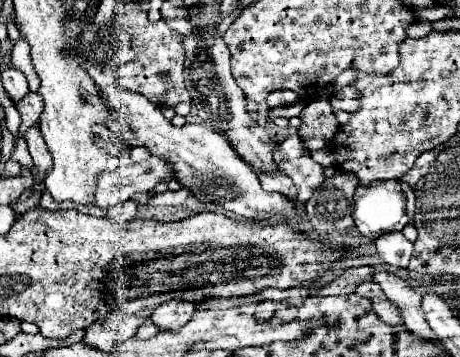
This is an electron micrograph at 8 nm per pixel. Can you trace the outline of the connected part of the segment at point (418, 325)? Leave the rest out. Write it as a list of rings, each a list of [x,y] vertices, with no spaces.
[[[379,266],[373,268],[373,280],[383,288],[383,292],[389,296],[389,300],[399,308],[399,314],[403,314],[405,326],[419,338],[419,340],[437,340],[429,324],[425,322],[423,310],[421,310],[421,294],[411,288],[403,278],[395,276],[393,272],[387,272]]]

